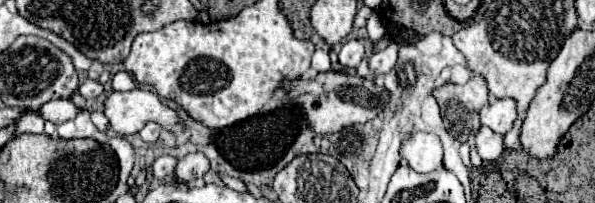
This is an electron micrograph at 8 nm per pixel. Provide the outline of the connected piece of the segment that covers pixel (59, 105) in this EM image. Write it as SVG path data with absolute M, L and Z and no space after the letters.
M54 99L54 101L44 103L44 105L38 109L38 115L40 115L44 121L64 123L64 121L74 119L80 111L82 111L82 109L76 107L72 99Z

